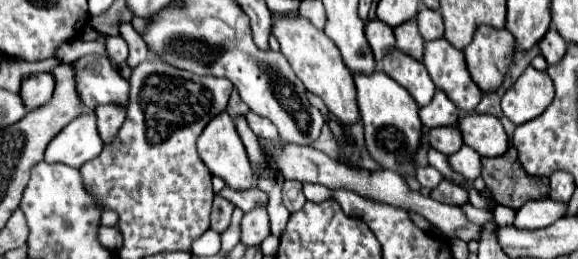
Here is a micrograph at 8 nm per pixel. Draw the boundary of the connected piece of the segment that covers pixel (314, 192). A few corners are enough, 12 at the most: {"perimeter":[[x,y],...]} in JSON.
{"perimeter":[[303,184],[311,202],[333,198],[333,192],[320,184]]}

